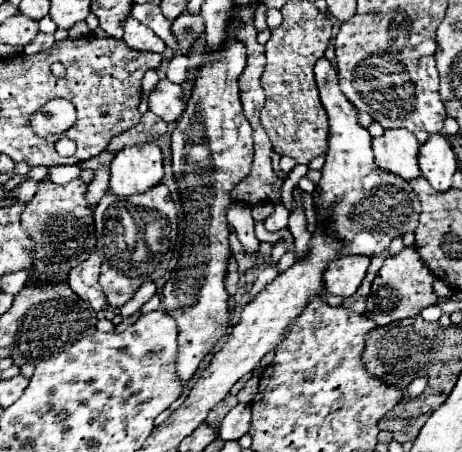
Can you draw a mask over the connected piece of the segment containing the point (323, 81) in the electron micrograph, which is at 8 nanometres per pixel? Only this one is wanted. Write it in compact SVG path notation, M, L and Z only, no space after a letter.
M324 57L314 67L316 83L322 105L330 119L330 137L322 179L318 183L318 217L326 223L328 231L342 241L340 255L378 255L398 235L412 233L418 225L418 197L402 177L382 171L374 163L372 137L358 125L358 109L342 95L338 75L330 61Z

